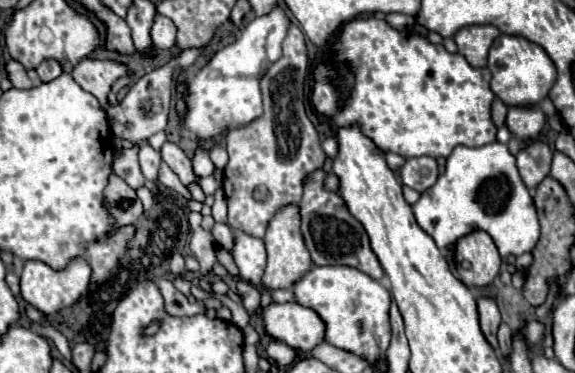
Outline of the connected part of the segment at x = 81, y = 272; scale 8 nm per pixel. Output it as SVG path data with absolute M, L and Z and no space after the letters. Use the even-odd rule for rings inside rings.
M76 257L72 259L64 269L56 271L50 265L42 263L42 261L26 261L24 263L24 271L20 277L20 287L22 287L22 297L36 307L42 313L56 313L64 307L70 307L74 301L78 301L78 297L88 289L90 283L90 275L92 275L92 267L88 265L88 261L84 257Z

